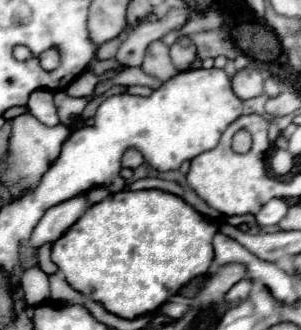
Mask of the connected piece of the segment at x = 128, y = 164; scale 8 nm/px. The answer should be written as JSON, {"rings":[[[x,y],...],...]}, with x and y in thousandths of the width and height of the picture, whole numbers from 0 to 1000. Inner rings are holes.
{"rings":[[[429,448],[429,455],[415,455],[402,491],[415,509],[455,509],[475,497],[475,467],[455,448]]]}

